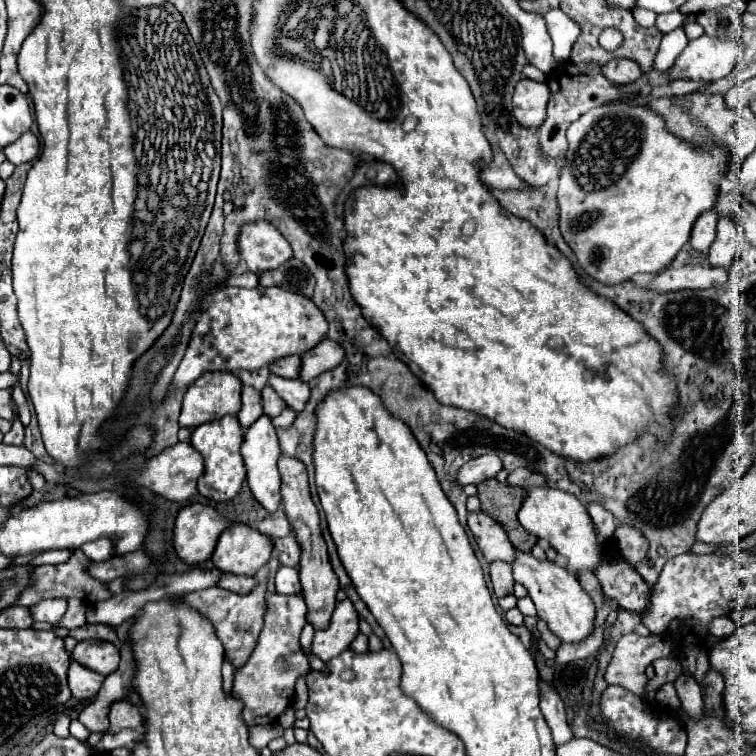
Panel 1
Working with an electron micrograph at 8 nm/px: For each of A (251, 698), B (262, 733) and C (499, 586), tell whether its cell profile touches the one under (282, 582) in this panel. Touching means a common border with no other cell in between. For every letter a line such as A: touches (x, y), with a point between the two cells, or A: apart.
A: touches (289, 594)
B: apart
C: apart

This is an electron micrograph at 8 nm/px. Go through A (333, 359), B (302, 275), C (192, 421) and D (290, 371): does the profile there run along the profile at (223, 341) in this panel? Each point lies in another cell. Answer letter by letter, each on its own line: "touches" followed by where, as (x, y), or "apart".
A: touches (313, 347)
B: touches (286, 290)
C: touches (210, 371)
D: touches (284, 356)

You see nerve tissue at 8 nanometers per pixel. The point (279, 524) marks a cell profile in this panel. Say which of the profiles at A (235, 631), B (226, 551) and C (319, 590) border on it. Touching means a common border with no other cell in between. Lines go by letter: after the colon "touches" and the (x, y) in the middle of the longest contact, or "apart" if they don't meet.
A: apart
B: touches (263, 532)
C: touches (287, 518)

